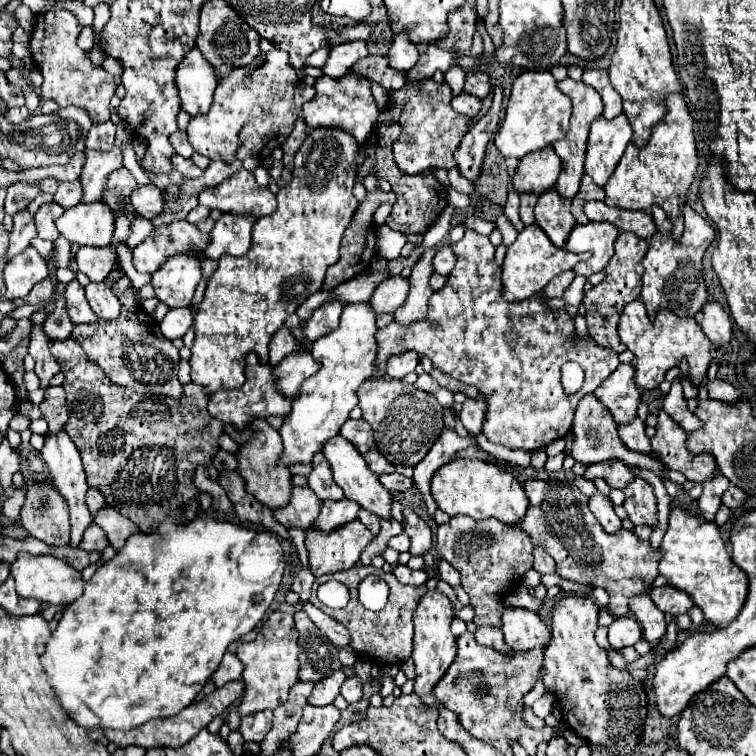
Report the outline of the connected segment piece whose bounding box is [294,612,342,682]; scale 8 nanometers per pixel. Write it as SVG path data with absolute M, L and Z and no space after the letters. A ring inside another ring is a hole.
M296 612L294 620L298 622L298 646L300 646L300 680L318 682L332 672L340 670L338 648L314 626L310 624L304 612ZM304 616L304 618L302 618Z

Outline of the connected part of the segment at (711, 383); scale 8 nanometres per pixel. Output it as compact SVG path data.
M704 378L704 386L708 388L708 396L710 398L718 398L718 400L724 400L728 404L732 404L732 402L736 402L740 398L740 390L734 388L726 380L720 380L720 378L708 380L708 378Z

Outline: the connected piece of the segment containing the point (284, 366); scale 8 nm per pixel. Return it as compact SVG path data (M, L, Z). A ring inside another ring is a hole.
M298 350L292 352L292 356L286 356L276 368L276 380L278 380L278 390L284 392L284 396L296 396L298 388L306 378L316 374L320 370L320 364L312 358L308 350Z

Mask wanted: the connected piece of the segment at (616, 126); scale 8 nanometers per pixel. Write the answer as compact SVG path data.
M624 114L616 116L616 120L604 120L604 116L598 116L592 122L586 152L586 174L590 174L598 186L608 182L630 140L632 126Z

